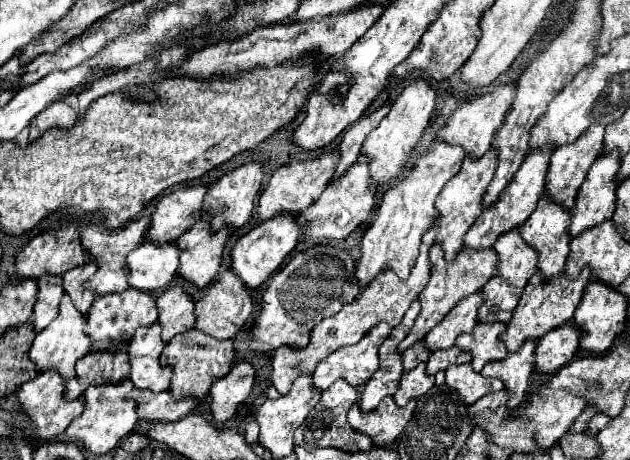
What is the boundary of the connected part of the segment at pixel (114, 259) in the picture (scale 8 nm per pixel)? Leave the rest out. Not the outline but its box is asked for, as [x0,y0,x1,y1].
[82,219,150,295]

